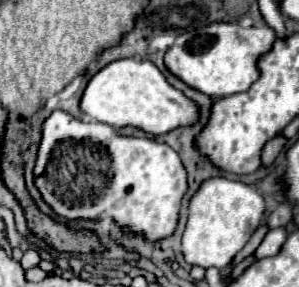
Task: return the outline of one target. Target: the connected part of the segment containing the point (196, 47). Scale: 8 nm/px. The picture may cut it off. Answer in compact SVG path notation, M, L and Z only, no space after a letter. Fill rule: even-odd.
M213 22L205 28L177 36L175 44L165 52L165 66L187 86L211 98L223 98L251 88L259 78L257 58L271 48L275 38L275 30L267 24L243 28L237 22Z

